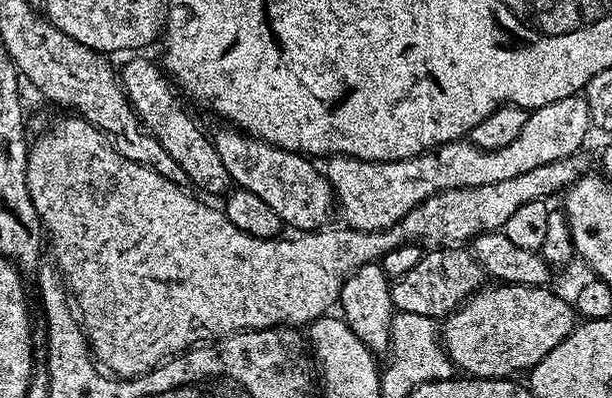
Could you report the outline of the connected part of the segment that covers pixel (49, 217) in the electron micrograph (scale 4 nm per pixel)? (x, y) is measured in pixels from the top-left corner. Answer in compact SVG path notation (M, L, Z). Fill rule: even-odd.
M69 117L73 119L61 119L58 123L53 123L50 125L49 128L46 129L45 132L42 133L41 136L38 137L37 140L32 140L30 149L29 149L29 156L27 157L27 189L31 193L31 201L35 205L35 213L39 218L41 218L41 226L43 228L44 234L47 236L47 243L53 246L53 255L51 255L52 262L56 263L57 270L60 271L62 280L66 287L69 288L72 298L75 300L75 307L76 310L79 312L79 318L81 320L81 326L85 328L85 338L89 341L89 350L91 352L92 358L96 360L98 364L106 372L112 373L114 376L120 377L122 379L135 379L139 375L145 375L149 371L154 371L157 367L160 367L161 364L169 362L171 359L177 358L178 355L185 354L186 351L198 346L198 345L208 345L218 339L225 338L226 335L235 335L239 331L262 331L263 329L267 329L268 327L272 327L274 329L281 329L281 328L289 328L289 329L297 329L300 328L300 323L302 325L308 325L313 322L313 320L318 319L320 315L326 314L338 302L340 297L340 291L343 289L343 285L345 283L345 279L348 278L349 275L355 273L360 266L367 265L368 263L376 263L380 260L382 255L385 255L391 249L395 249L399 245L403 245L404 243L415 243L418 245L424 245L426 248L429 249L436 249L442 245L465 245L468 244L476 235L482 235L483 233L487 233L488 231L499 231L505 228L507 225L507 221L515 214L515 209L520 209L524 203L527 201L535 201L536 199L544 199L548 200L550 198L549 195L553 195L558 191L558 193L564 192L566 189L570 187L573 183L577 182L578 179L581 178L582 175L586 174L587 167L585 167L585 159L584 154L578 153L576 155L568 155L567 157L563 157L559 161L551 161L547 165L539 165L539 169L531 169L527 173L519 173L519 177L507 177L507 181L495 181L495 185L479 185L478 187L464 187L463 189L447 189L446 191L441 191L437 195L432 195L431 197L427 197L427 201L423 201L419 205L415 205L415 209L411 209L407 212L407 214L402 217L402 219L397 222L395 225L391 225L387 229L383 229L382 231L356 231L354 227L346 227L344 225L338 225L338 227L333 227L334 225L326 226L324 229L318 229L315 231L307 231L304 233L297 233L294 234L294 239L285 239L286 237L278 237L276 239L256 239L255 237L251 237L247 233L243 233L243 229L235 229L235 225L231 225L231 221L228 217L225 216L224 210L218 209L217 211L213 207L208 207L207 204L204 203L204 198L198 197L196 199L193 195L188 195L185 192L186 188L182 186L180 183L172 183L167 177L163 177L159 173L155 173L155 169L147 169L143 165L139 165L135 161L127 161L127 157L123 157L118 151L111 145L111 141L102 133L98 127L95 125L91 125L86 121L86 119L82 119L80 117Z

